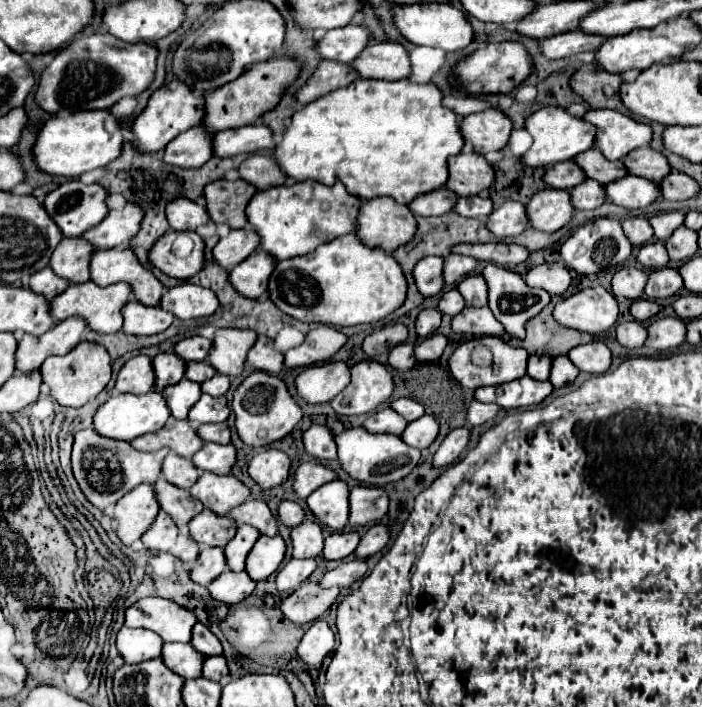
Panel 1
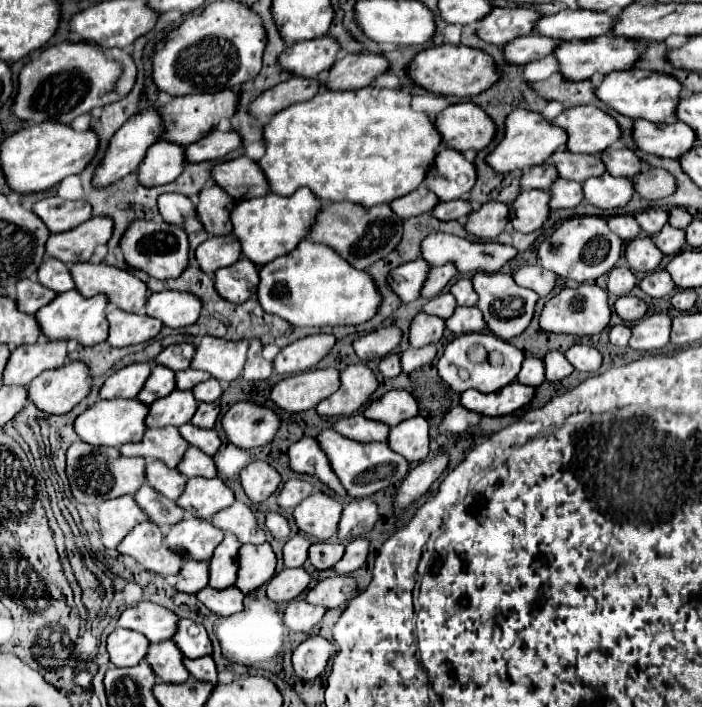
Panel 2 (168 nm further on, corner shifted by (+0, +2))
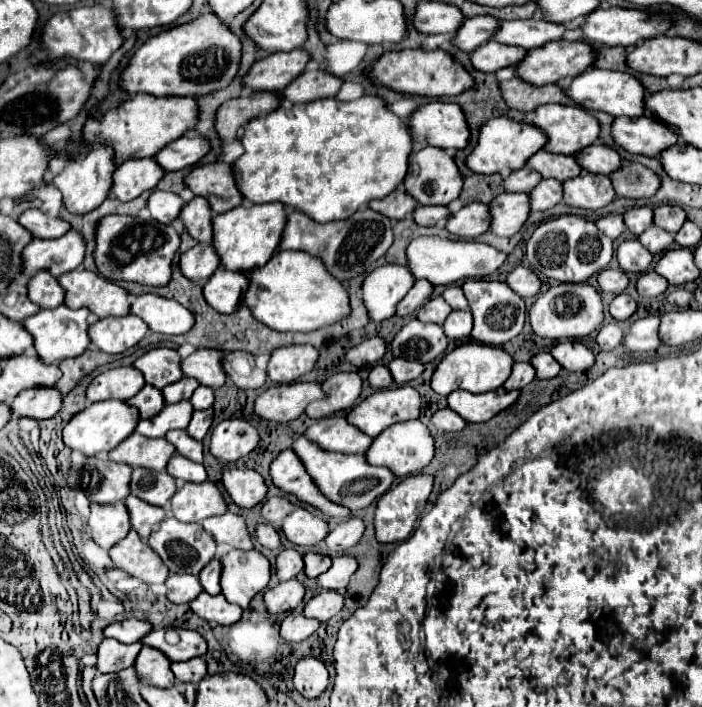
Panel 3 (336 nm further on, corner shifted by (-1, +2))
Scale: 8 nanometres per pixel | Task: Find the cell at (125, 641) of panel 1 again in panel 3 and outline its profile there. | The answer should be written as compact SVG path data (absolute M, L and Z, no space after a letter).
M111 637L103 639L103 643L99 645L99 661L97 661L97 669L99 673L117 673L125 667L131 667L139 655L143 645L139 643L121 643L121 641L115 641Z

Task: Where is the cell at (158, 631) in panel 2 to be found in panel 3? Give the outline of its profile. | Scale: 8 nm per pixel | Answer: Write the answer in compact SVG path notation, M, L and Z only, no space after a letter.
M129 617L119 623L111 623L105 629L105 637L115 637L117 641L123 641L123 643L135 643L135 641L141 641L151 631L153 631L153 625L149 621Z

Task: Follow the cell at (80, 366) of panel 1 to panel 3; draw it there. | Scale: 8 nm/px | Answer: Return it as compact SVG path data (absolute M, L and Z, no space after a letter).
M31 387L23 389L9 405L13 413L33 419L49 419L53 417L63 403L63 395L57 387Z

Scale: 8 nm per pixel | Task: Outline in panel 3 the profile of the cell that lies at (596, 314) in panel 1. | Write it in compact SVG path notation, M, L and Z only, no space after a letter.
M561 283L551 287L547 293L539 295L535 305L529 309L529 321L533 331L539 337L549 339L569 339L569 337L587 337L597 327L601 327L605 319L603 301L599 291L589 283Z

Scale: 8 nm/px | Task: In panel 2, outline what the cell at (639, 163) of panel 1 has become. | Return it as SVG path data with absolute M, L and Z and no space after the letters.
M610 145L610 149L602 151L602 163L606 165L606 171L614 177L634 179L642 169L640 157L636 157L630 149L618 145Z

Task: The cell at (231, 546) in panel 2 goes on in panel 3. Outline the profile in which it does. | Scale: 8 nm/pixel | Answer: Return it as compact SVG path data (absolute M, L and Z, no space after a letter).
M213 559L205 565L203 573L199 573L201 585L209 595L219 595L221 593L221 559Z

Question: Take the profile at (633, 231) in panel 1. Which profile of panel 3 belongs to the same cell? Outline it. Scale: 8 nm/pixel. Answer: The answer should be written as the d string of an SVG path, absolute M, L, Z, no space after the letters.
M609 213L609 215L601 217L599 221L595 221L595 225L611 239L617 239L627 229L625 221L623 221L623 215L619 215L619 213Z

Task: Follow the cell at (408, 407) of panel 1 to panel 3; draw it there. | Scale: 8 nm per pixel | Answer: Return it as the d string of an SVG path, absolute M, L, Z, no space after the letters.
M401 385L371 393L347 413L347 419L367 435L377 437L393 423L417 419L419 407L419 393L409 385Z

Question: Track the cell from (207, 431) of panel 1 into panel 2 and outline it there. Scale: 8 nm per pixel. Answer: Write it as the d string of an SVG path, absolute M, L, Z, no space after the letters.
M186 423L186 425L178 427L178 431L180 431L180 435L184 437L184 441L188 445L198 447L202 453L206 453L210 457L220 447L220 439L218 439L218 433L214 429L198 429L192 423Z

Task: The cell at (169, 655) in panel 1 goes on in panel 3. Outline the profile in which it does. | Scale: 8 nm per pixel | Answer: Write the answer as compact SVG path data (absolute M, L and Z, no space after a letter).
M143 645L135 669L139 673L141 683L155 685L155 687L171 687L175 683L175 675L171 673L171 661L165 653L161 653L155 647Z

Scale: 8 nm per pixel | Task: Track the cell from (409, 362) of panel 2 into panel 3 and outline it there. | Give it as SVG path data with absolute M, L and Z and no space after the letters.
M399 357L393 359L387 367L391 369L391 375L393 375L395 383L399 383L399 385L419 377L425 369L425 365L421 361L407 361L407 359L399 359Z

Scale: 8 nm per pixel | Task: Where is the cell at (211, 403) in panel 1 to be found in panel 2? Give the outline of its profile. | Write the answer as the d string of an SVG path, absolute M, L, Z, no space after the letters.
M200 403L196 415L192 417L192 425L198 425L200 429L212 429L218 413L220 413L218 403Z

